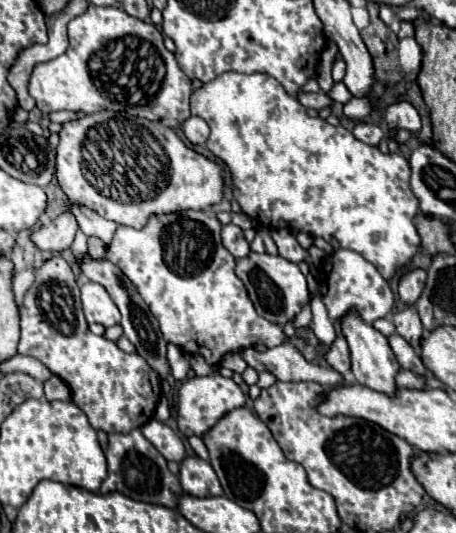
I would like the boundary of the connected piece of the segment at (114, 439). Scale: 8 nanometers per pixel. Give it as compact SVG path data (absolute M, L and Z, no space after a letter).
M132 429L130 433L110 433L108 435L108 477L104 479L100 493L120 491L132 499L156 503L164 507L176 507L178 497L182 495L182 487L176 475L172 475L166 467L166 459L152 447L152 443L142 435L140 429Z

